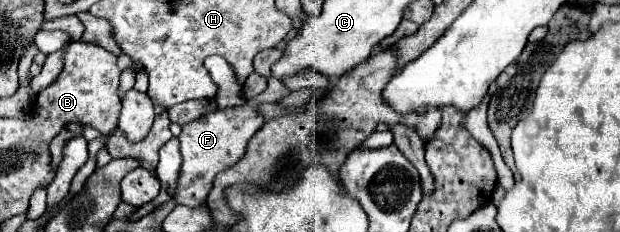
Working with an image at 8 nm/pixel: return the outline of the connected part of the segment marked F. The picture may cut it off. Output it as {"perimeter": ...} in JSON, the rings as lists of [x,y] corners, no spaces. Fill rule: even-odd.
{"perimeter":[[[269,77],[267,89],[259,95],[249,99],[245,105],[239,107],[229,107],[229,109],[215,109],[211,113],[205,113],[203,117],[183,125],[183,131],[179,135],[181,141],[181,155],[183,155],[183,167],[181,167],[181,177],[179,177],[179,189],[177,189],[177,203],[187,205],[187,207],[199,207],[205,203],[213,179],[219,171],[235,165],[245,153],[247,141],[253,137],[257,129],[265,123],[263,115],[257,111],[261,103],[277,103],[283,97],[289,95],[289,89],[275,77]],[[259,117],[259,119],[257,119]]]}

